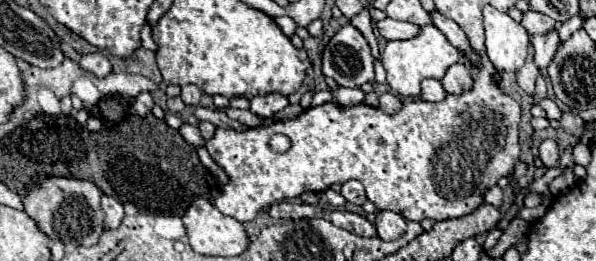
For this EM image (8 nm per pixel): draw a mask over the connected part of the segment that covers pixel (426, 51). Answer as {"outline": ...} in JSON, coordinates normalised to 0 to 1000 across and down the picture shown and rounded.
{"outline":[[[710,100],[706,130],[690,153],[649,161],[639,238],[649,268],[649,322],[669,368],[700,375],[706,352],[706,307],[713,299],[743,299],[750,261],[770,238],[770,199],[750,161],[750,146],[730,100]]]}

